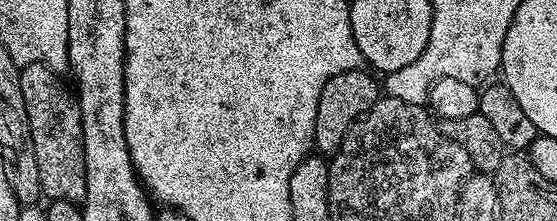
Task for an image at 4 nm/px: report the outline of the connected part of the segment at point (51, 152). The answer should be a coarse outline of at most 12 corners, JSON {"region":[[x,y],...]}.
{"region":[[45,63],[20,67],[41,192],[83,204],[73,92]]}

